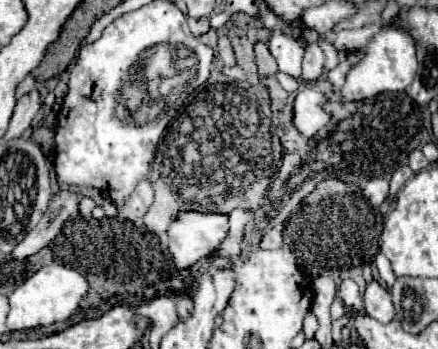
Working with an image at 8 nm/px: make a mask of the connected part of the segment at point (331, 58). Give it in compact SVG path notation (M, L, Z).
M318 42L318 44L320 44L320 48L322 48L322 50L324 50L324 54L326 54L324 68L326 68L326 70L336 68L336 64L338 64L338 50L336 50L330 42Z

